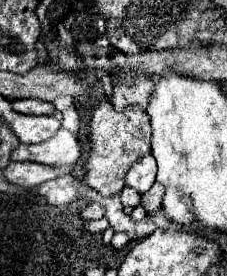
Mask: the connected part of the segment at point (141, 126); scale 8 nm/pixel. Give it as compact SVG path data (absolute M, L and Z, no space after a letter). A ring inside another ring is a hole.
M109 101L97 103L91 113L91 155L87 159L85 183L91 189L99 191L103 197L121 193L121 189L125 187L125 175L131 165L151 153L149 139L149 117L145 115L145 111L141 111L139 105L117 111Z

